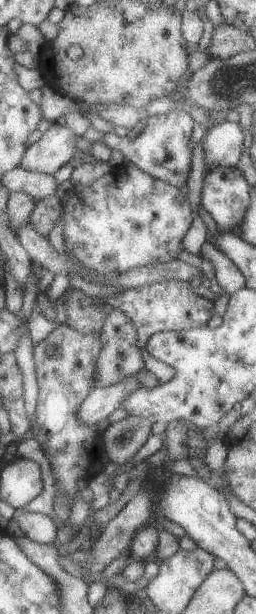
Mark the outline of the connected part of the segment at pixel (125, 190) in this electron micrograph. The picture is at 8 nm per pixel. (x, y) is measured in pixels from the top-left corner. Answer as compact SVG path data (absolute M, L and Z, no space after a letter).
M119 165L85 187L83 192L75 193L67 205L64 215L67 251L85 263L85 267L105 277L127 273L133 268L181 261L181 253L185 251L185 237L195 221L195 211L193 205L189 205L190 202L190 198L172 183L153 177L153 174L140 167Z

